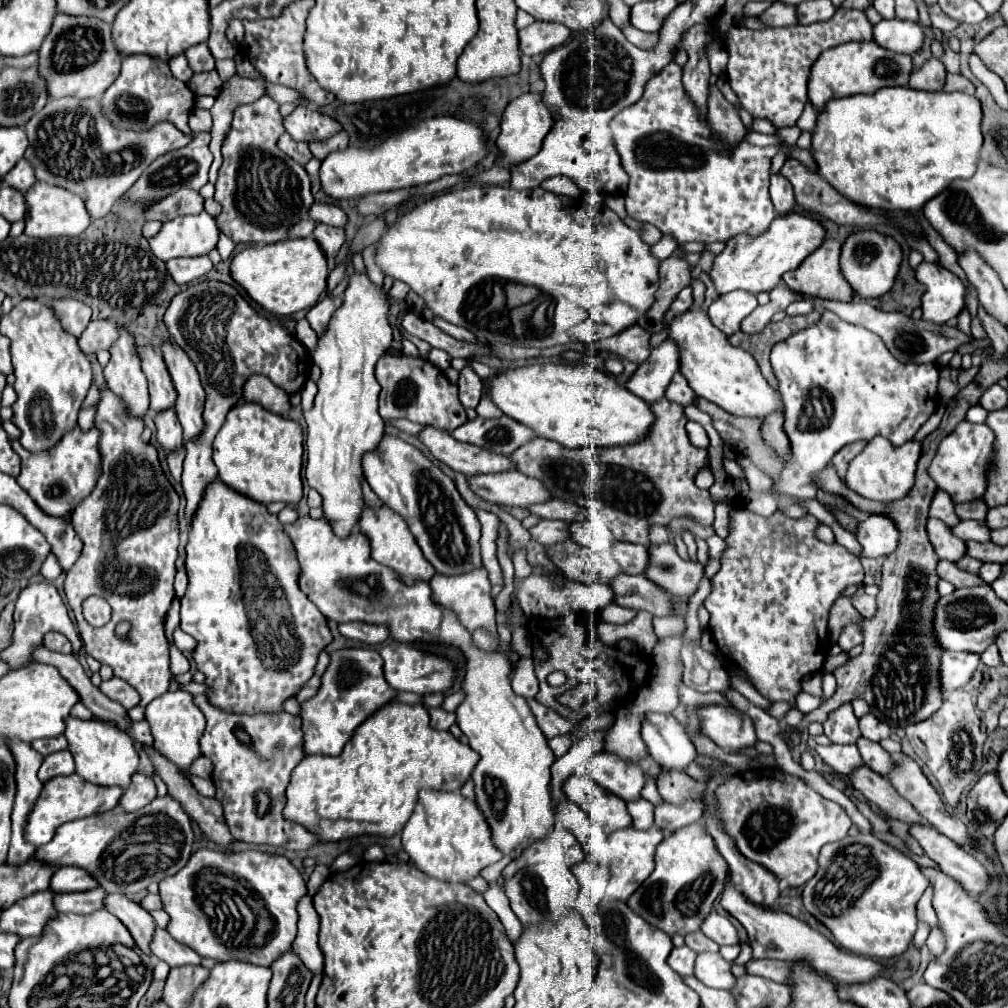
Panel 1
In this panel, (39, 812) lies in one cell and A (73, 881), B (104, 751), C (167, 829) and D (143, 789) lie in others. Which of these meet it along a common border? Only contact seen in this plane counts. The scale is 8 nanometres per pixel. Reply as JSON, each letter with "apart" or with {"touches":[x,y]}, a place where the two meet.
{"A":"apart","B":{"touches":[98,784]},"C":{"touches":[75,819]},"D":{"touches":[121,796]}}

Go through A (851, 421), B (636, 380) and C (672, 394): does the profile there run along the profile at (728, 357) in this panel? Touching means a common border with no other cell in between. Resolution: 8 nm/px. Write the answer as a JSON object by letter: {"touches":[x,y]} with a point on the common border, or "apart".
{"A":{"touches":[781,400]},"B":{"touches":[678,351]},"C":{"touches":[687,383]}}

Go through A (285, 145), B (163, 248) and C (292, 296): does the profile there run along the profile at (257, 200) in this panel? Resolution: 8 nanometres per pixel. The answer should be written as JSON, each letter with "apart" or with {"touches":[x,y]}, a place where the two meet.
{"A":{"touches":[285,153]},"B":{"touches":[216,223]},"C":{"touches":[268,243]}}

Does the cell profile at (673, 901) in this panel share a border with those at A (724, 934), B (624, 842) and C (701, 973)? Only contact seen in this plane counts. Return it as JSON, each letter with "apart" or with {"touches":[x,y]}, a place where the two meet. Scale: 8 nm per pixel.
{"A":{"touches":[704,919]},"B":{"touches":[653,868]},"C":"apart"}

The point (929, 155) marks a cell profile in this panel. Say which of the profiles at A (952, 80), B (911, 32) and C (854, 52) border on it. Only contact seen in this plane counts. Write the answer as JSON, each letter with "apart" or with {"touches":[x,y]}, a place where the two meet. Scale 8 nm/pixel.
{"A":{"touches":[958,91]},"B":"apart","C":{"touches":[862,93]}}

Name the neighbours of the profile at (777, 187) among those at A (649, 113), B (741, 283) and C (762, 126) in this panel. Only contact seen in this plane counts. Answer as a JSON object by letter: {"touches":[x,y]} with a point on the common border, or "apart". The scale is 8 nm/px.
{"A":{"touches":[770,196]},"B":{"touches":[785,214]},"C":"apart"}

